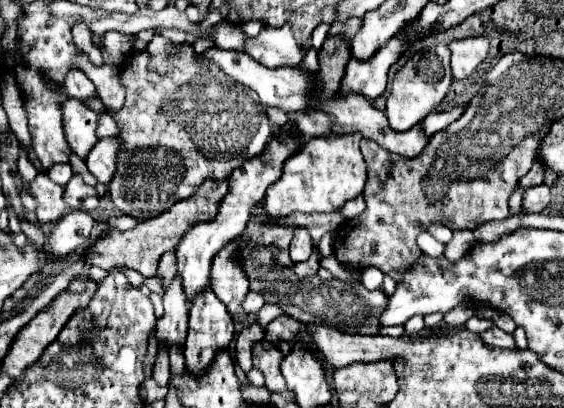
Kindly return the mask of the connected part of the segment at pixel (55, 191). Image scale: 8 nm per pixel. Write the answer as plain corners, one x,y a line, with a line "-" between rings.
40,172
30,184
28,184
28,192
34,196
36,200
36,216
40,224
46,222
56,222
60,220
60,216
66,210
66,204
62,200
62,186
54,184
44,172

